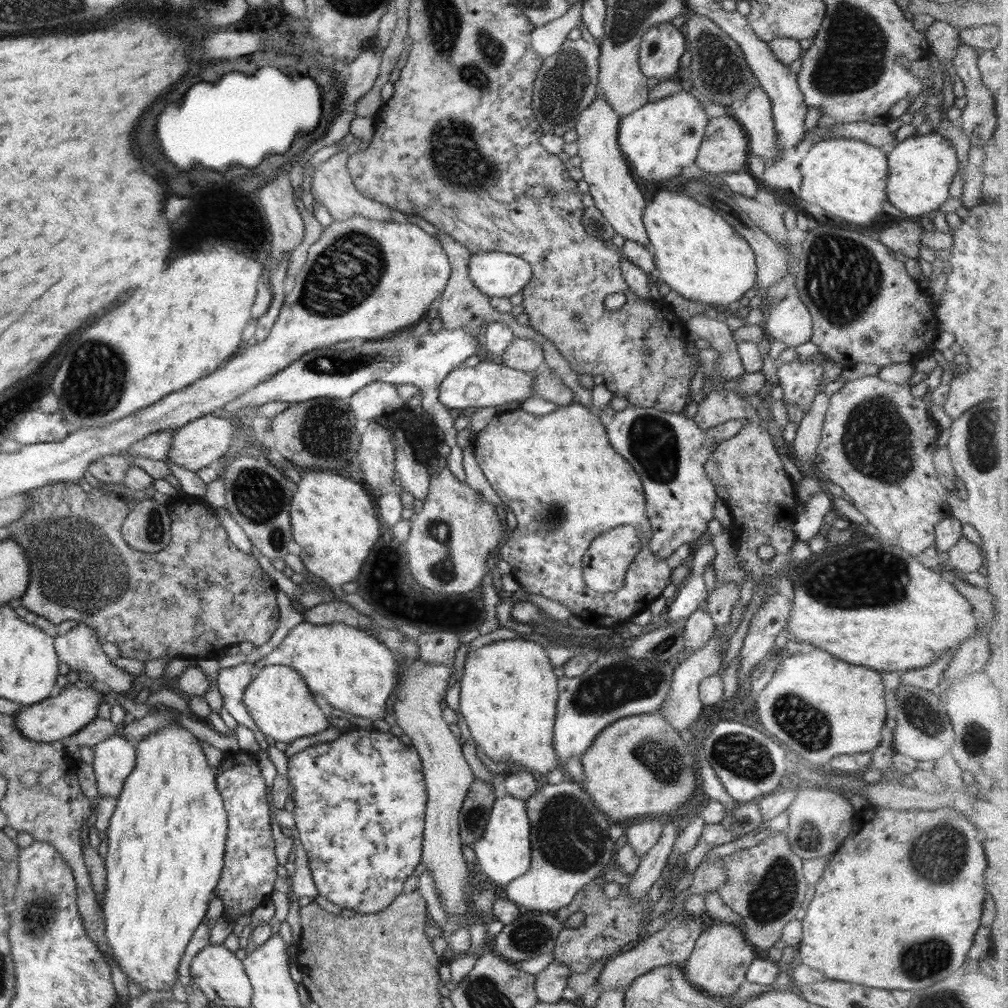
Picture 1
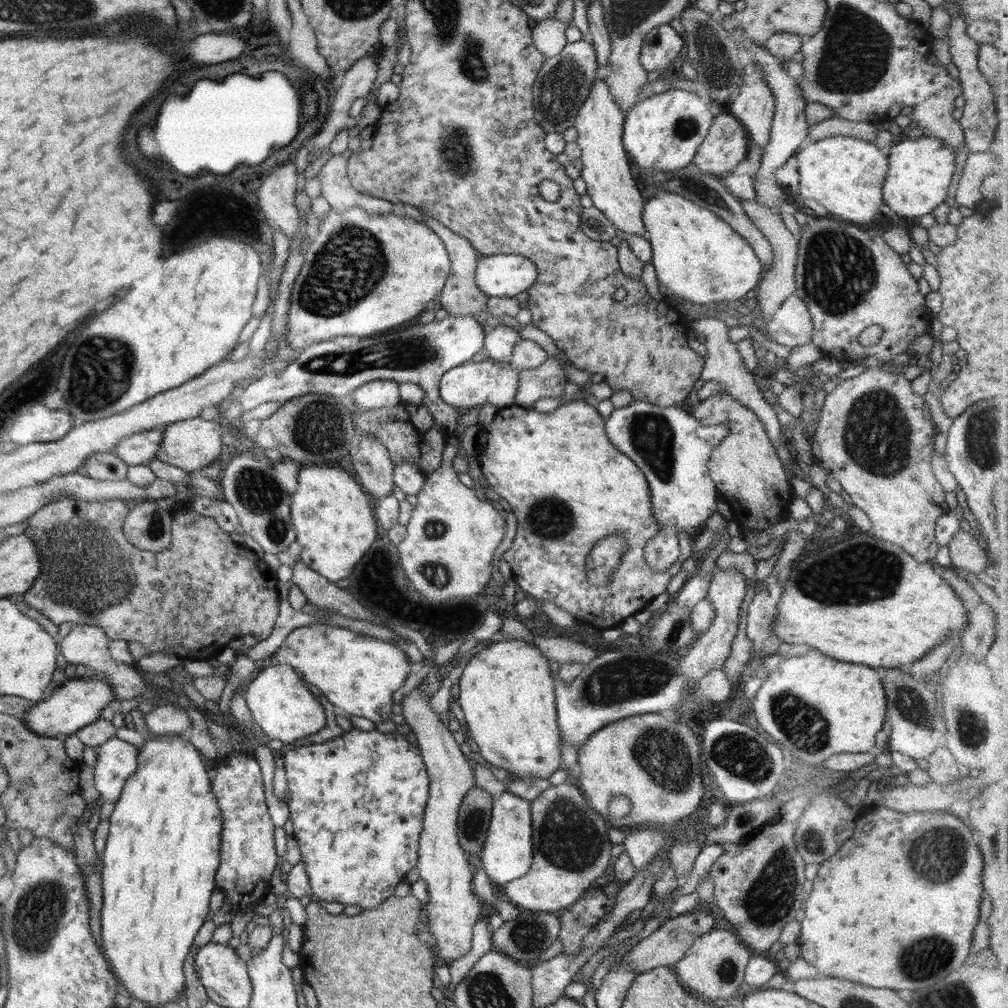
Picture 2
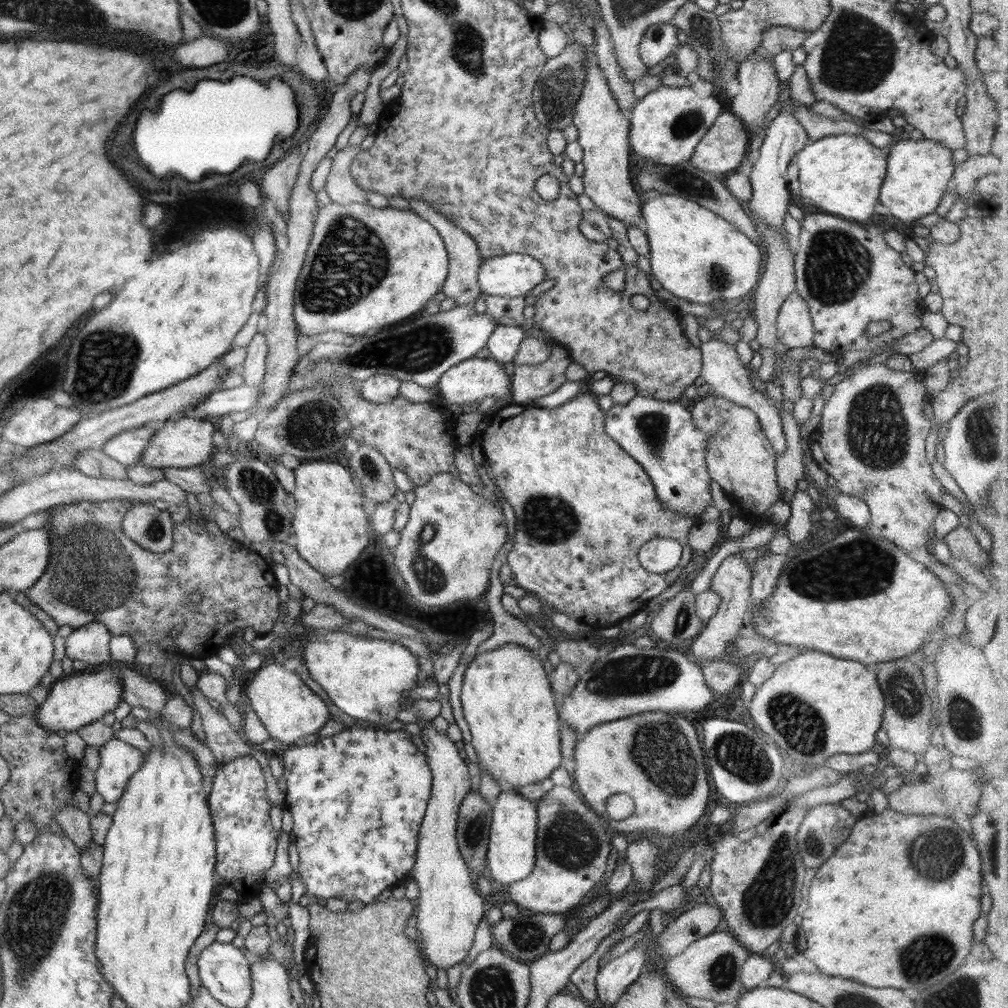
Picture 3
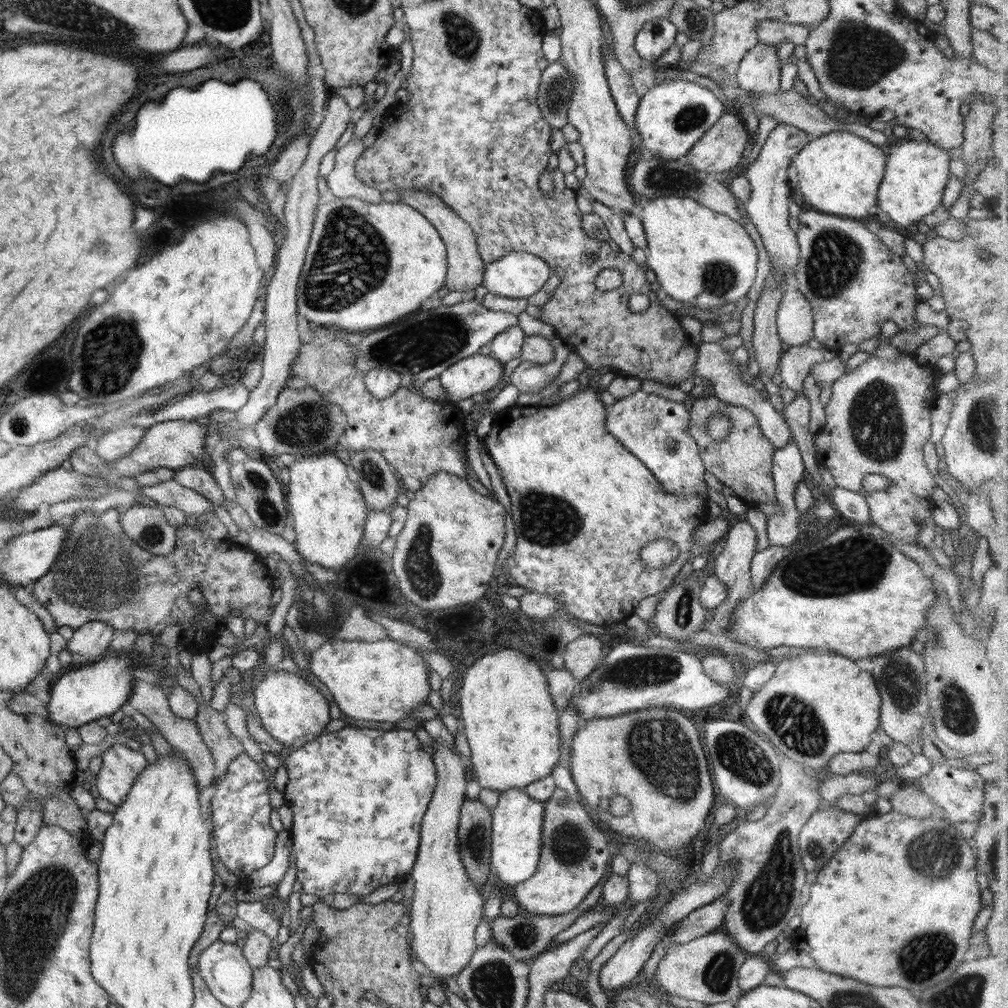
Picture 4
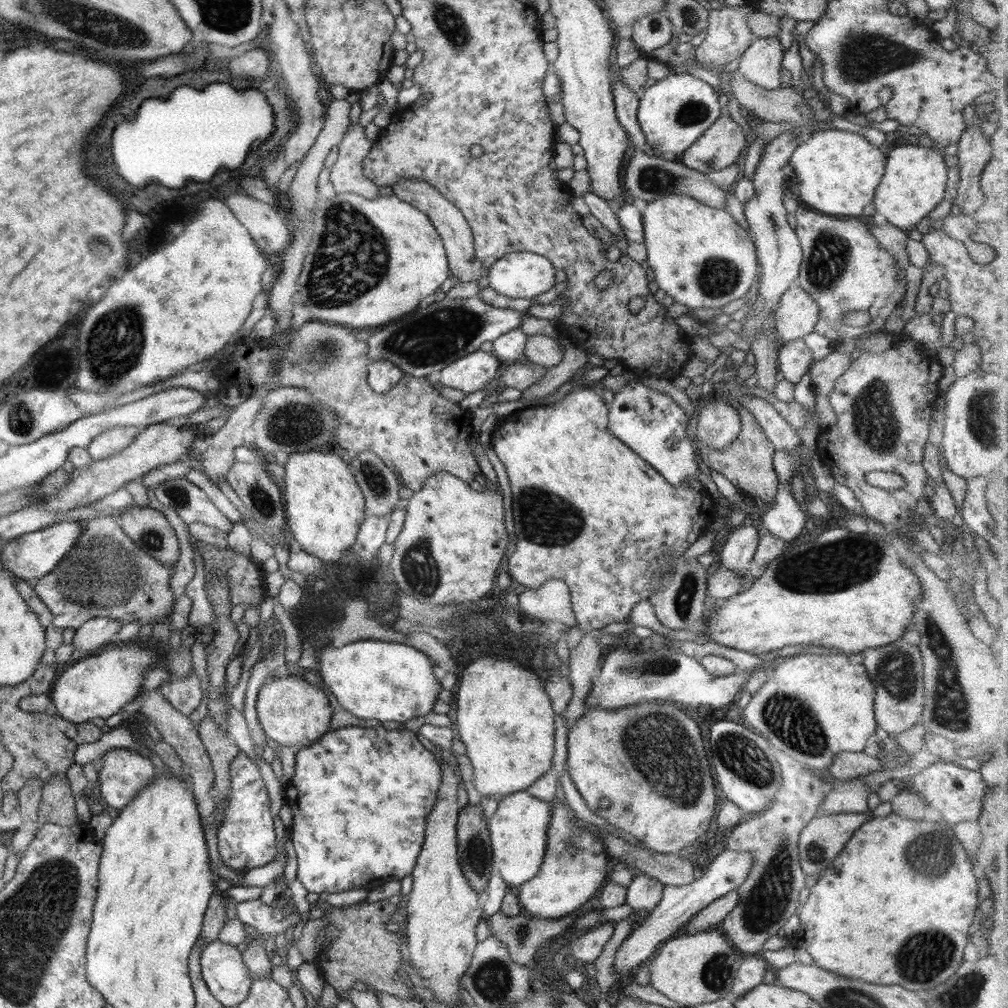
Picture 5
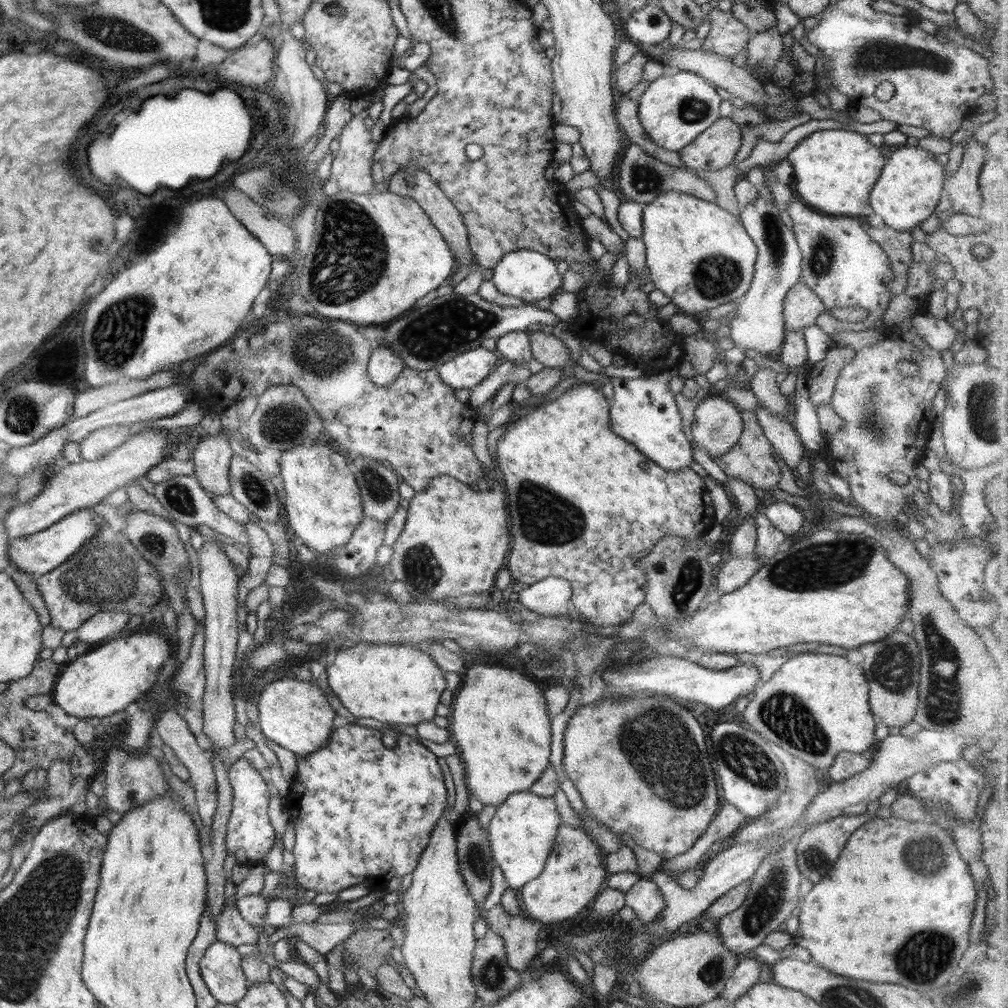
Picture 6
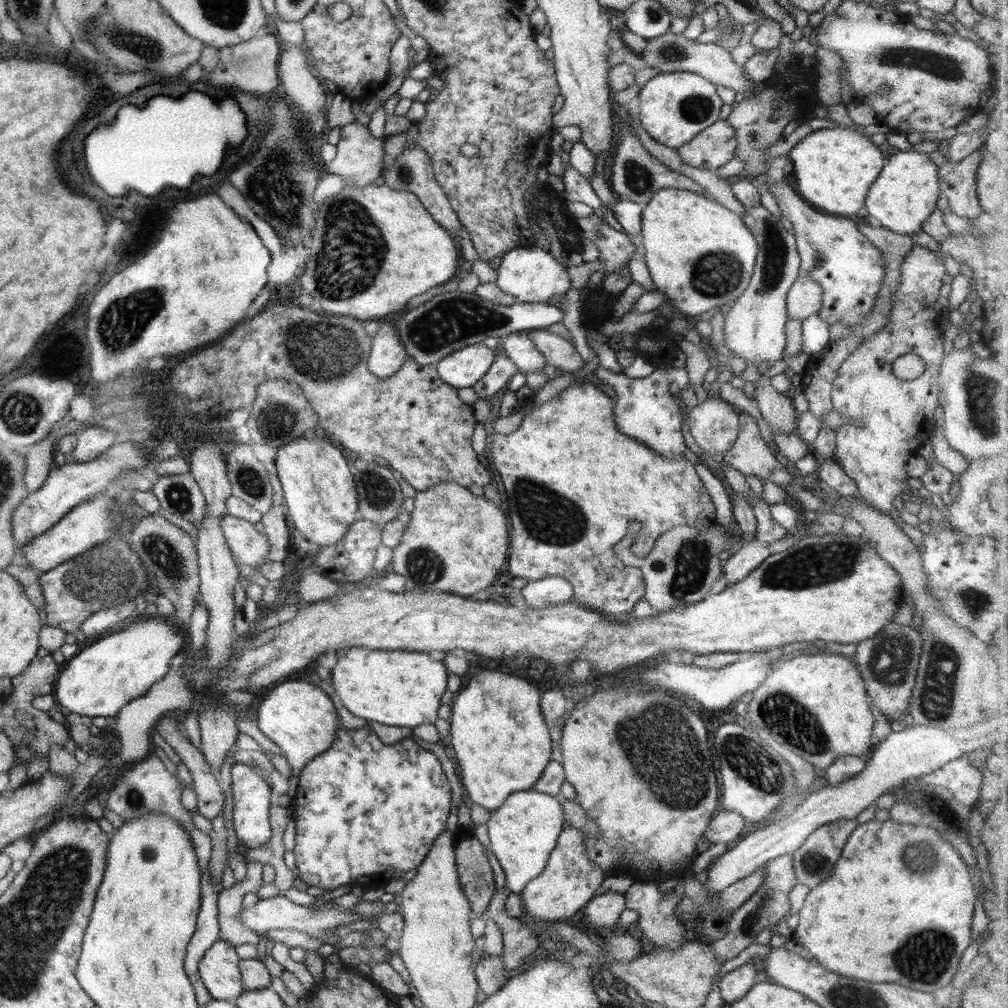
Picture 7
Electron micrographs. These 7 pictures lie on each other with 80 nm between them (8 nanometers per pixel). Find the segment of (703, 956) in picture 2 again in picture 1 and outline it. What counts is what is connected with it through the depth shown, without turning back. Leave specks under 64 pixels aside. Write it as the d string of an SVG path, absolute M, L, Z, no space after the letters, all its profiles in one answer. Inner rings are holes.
M714 922L695 940L693 951L682 968L690 985L714 998L726 1000L726 996L738 992L738 986L746 981L748 967L756 958L755 949L745 941L739 928L730 923Z

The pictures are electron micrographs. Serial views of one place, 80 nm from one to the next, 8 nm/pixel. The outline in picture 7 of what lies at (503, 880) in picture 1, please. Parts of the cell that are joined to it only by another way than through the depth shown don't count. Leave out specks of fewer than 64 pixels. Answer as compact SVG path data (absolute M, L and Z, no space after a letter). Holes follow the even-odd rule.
M533 788L509 794L500 808L491 813L487 822L491 851L505 872L505 887L519 894L546 866L561 833L563 808L556 797Z

